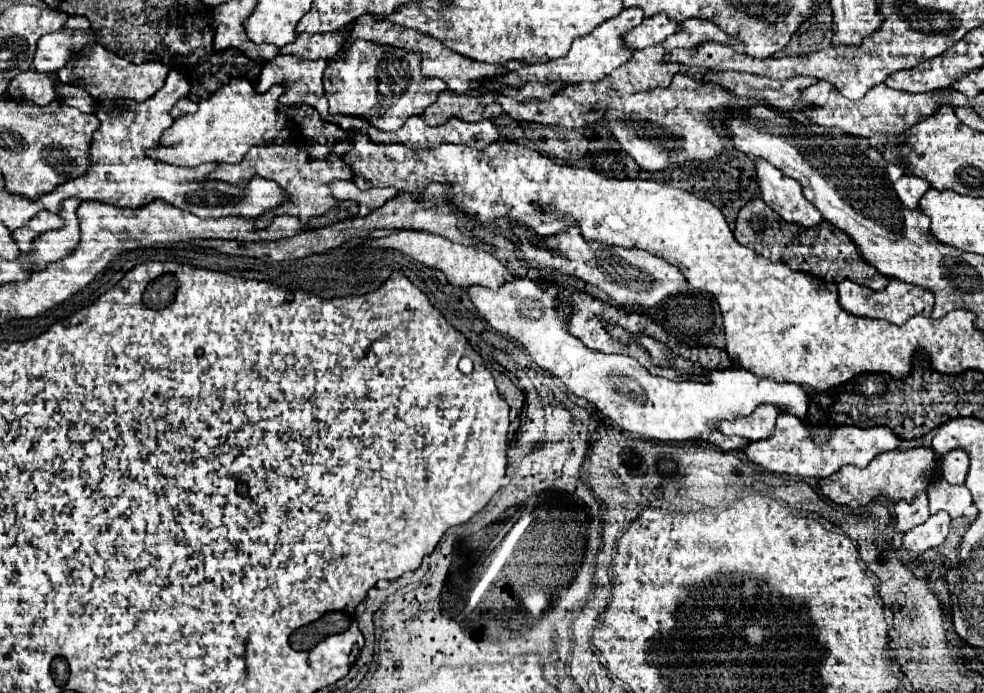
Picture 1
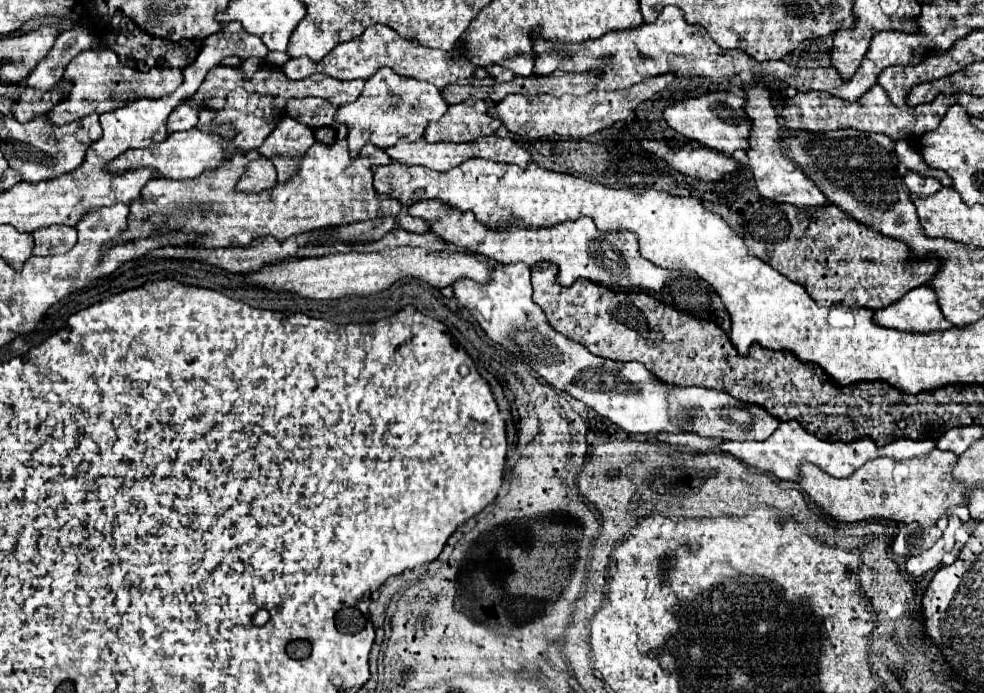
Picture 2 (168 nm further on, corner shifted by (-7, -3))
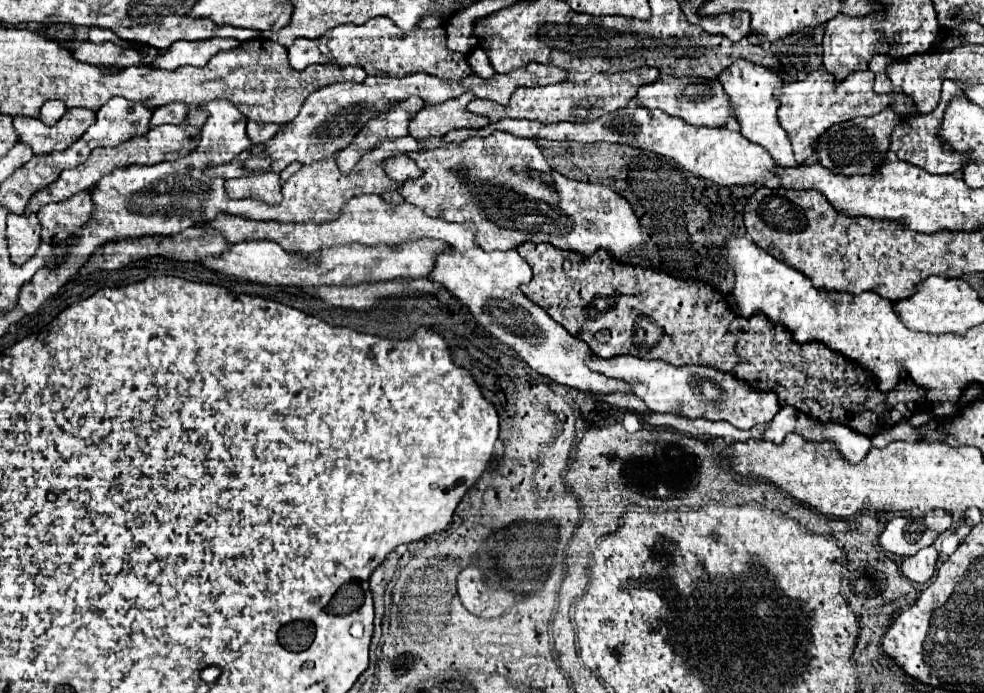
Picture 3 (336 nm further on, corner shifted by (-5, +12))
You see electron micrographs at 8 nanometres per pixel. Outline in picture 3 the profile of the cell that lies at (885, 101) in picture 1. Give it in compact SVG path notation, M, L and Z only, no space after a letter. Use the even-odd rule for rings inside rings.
M864 70L864 72L854 72L846 80L836 82L834 76L828 72L810 72L806 80L802 82L792 82L782 88L776 88L776 100L780 102L778 108L778 120L780 126L788 132L788 138L794 148L794 156L798 164L804 164L806 156L814 152L812 144L814 140L832 124L844 122L856 116L874 116L886 108L892 108L896 114L908 118L916 116L916 106L914 100L906 94L876 94L872 90L874 86L874 72Z

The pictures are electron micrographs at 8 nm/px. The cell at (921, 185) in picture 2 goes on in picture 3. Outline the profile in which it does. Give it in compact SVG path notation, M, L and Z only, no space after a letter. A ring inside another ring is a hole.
M946 80L942 84L942 98L940 104L936 106L936 110L932 110L930 114L924 116L912 116L912 118L904 118L892 132L892 144L890 150L896 152L896 156L908 164L914 164L930 174L952 174L956 170L962 168L962 156L958 156L952 148L946 148L946 144L940 144L938 140L938 124L942 124L942 112L946 108L946 104L950 102L950 96L964 96L962 90L958 88L956 82Z

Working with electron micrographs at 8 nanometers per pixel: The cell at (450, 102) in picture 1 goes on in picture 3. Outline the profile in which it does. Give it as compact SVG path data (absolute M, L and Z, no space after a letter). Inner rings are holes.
M464 92L460 98L452 98L434 106L424 106L410 122L410 136L430 138L430 136L444 136L446 132L458 128L488 126L490 120L486 120L486 116L472 114L466 110L468 102L472 102L474 98L476 96L472 92Z

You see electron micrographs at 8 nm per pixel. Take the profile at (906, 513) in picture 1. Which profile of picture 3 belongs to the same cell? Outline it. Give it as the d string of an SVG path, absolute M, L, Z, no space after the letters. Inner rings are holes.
M938 510L938 516L930 516L930 518L906 518L906 516L898 516L894 520L888 522L886 530L880 534L880 546L886 552L898 554L902 558L912 556L914 552L918 552L924 546L930 546L936 536L946 530L952 524L950 514Z

